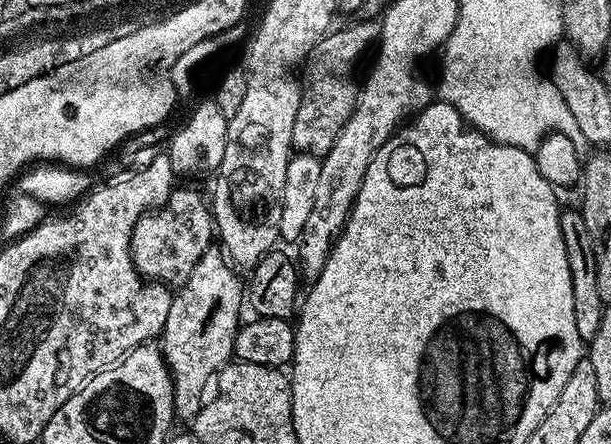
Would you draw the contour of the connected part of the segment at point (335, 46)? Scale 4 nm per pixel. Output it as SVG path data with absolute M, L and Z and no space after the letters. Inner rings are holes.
M357 20L361 21L354 25L345 25L342 29L334 28L326 33L305 58L299 115L295 115L293 128L294 150L324 157L327 151L331 151L331 143L335 143L339 131L355 111L359 81L353 78L353 68L356 67L361 53L368 51L369 44L371 49L379 37L376 20Z

